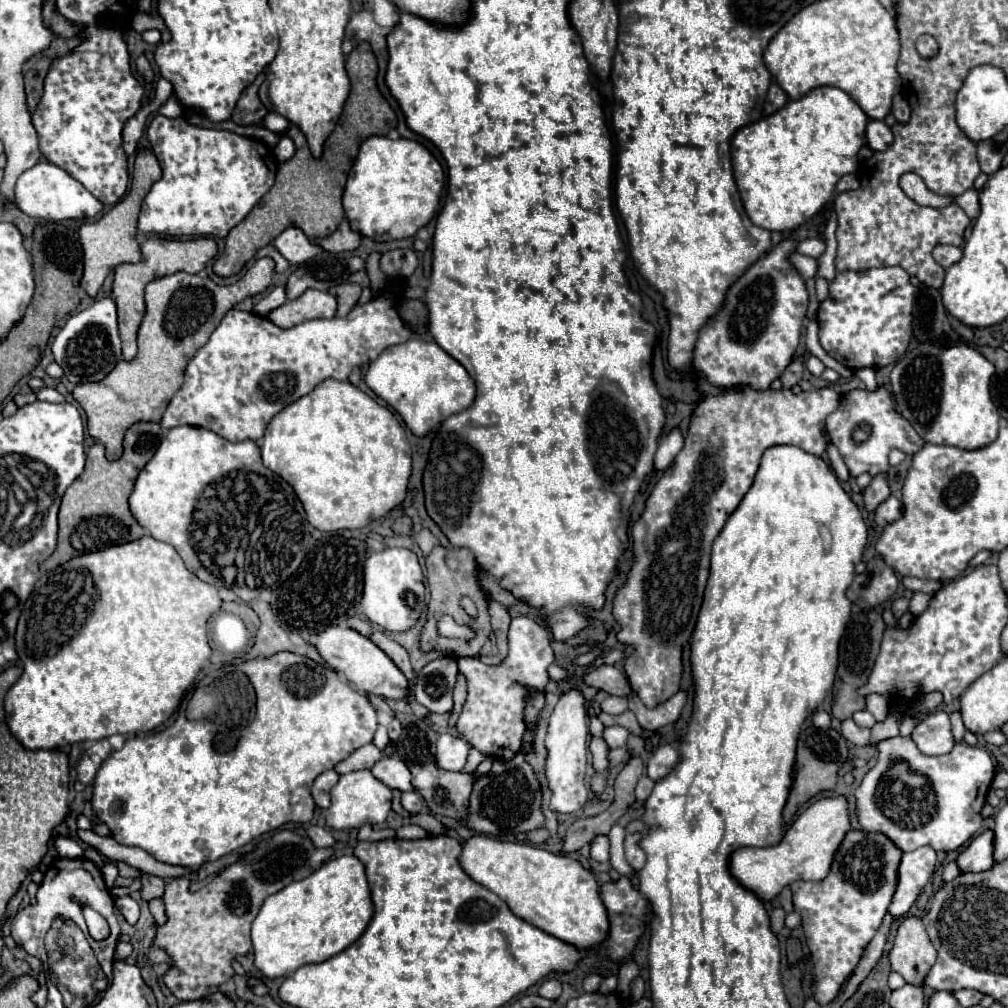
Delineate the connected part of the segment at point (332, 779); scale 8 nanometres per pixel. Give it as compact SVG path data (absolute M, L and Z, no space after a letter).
M326 770L322 772L314 784L312 784L312 798L320 808L328 808L330 806L330 790L332 786L338 782L338 774L334 770Z

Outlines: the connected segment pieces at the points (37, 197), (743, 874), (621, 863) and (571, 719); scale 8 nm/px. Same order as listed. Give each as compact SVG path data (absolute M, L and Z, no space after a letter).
M38 162L30 170L26 170L18 182L16 182L16 206L34 218L44 220L80 220L80 218L94 218L102 212L102 202L94 198L76 178L72 178L66 170L60 166L54 166L50 162Z
M846 796L836 798L820 798L812 802L784 832L782 840L774 846L742 846L730 854L728 870L732 878L738 880L740 886L754 892L760 900L768 902L776 898L786 884L796 880L824 880L830 872L832 860L850 832L850 808Z
M614 824L612 830L610 830L610 834L608 834L608 838L610 838L610 864L620 874L632 876L634 870L628 866L628 862L624 858L624 834L626 834L624 828L618 826L618 824Z
M552 664L548 668L550 678L560 686L562 694L560 700L550 716L548 724L548 736L546 736L546 748L548 748L548 762L546 762L546 776L552 790L550 808L558 814L576 812L586 806L590 800L590 792L580 782L580 770L586 770L588 759L588 722L586 722L586 708L584 708L584 694L576 686L576 676L560 664Z

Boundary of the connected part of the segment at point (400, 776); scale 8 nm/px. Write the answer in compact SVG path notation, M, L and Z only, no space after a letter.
M382 758L382 760L378 760L372 768L372 774L390 788L398 788L400 792L412 790L412 784L410 784L412 774L400 758Z

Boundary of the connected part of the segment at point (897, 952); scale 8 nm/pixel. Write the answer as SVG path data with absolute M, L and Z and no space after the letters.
M906 916L894 940L894 946L888 954L892 970L902 974L906 982L924 986L924 974L936 962L936 950L926 934L924 922L920 916Z

